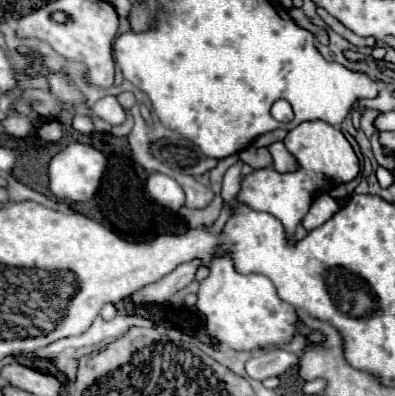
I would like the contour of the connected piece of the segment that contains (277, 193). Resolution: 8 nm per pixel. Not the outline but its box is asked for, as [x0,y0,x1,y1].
[237,121,359,237]

